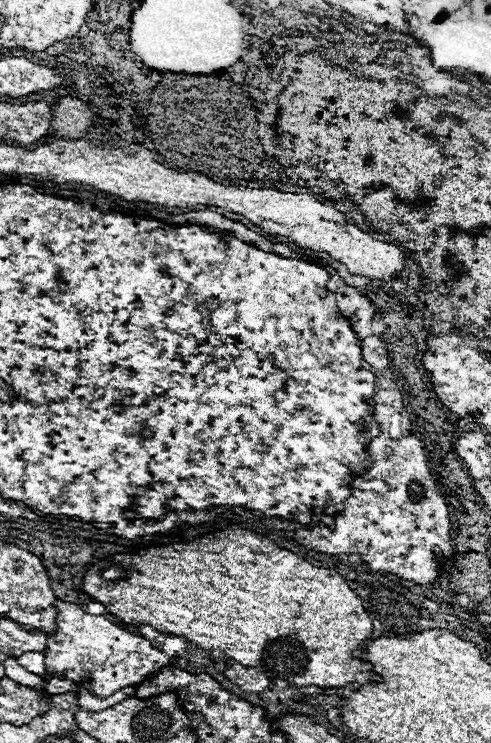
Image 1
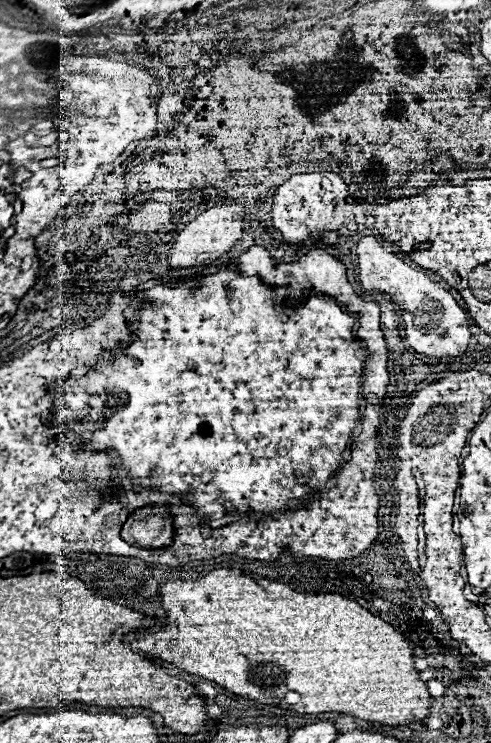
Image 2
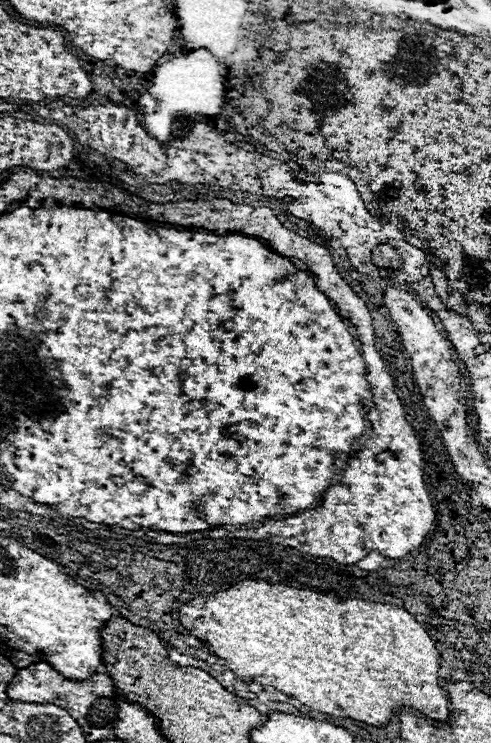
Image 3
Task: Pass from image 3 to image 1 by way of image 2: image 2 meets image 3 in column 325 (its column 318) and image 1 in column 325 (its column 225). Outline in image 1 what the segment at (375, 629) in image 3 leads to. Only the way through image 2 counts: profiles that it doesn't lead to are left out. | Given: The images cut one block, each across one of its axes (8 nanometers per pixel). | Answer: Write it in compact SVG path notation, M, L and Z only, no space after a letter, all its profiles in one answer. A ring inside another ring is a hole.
M236 524L192 542L164 544L140 554L108 556L90 566L82 590L126 624L148 624L162 634L186 638L198 648L222 650L244 666L260 668L270 680L286 680L298 688L338 688L368 680L366 672L360 672L358 650L360 642L372 632L372 620L346 580L336 570L316 568L290 550L278 548L270 538L260 540L256 532Z

